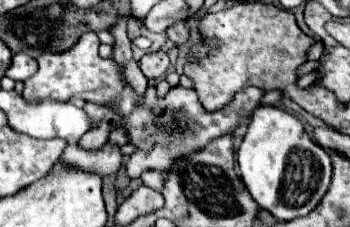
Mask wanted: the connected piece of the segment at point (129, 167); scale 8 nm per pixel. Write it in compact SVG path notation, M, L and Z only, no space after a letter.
M84 34L76 42L76 46L72 46L72 50L64 50L64 54L40 54L40 68L32 78L24 82L22 94L24 98L28 98L28 102L40 102L44 98L52 102L70 102L74 98L82 98L86 102L116 110L116 114L120 116L120 128L130 140L128 144L136 148L136 152L130 154L126 162L126 174L130 180L140 178L148 170L156 170L166 176L166 172L172 170L174 162L178 162L180 158L196 154L196 150L202 150L220 136L232 136L264 96L264 90L248 86L244 90L238 90L232 102L220 112L204 110L204 106L200 106L196 98L196 92L182 86L170 88L170 92L160 98L156 86L148 84L144 96L138 96L124 78L124 66L116 64L112 58L102 58L98 54L98 46L100 40L96 34Z

